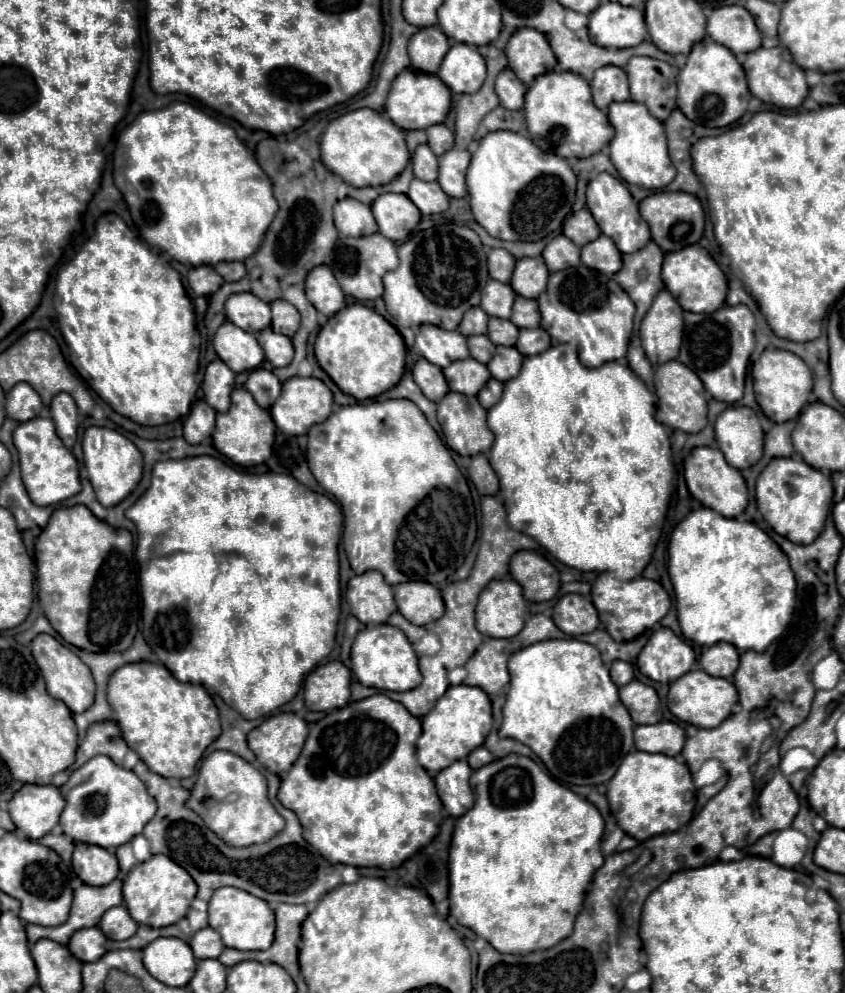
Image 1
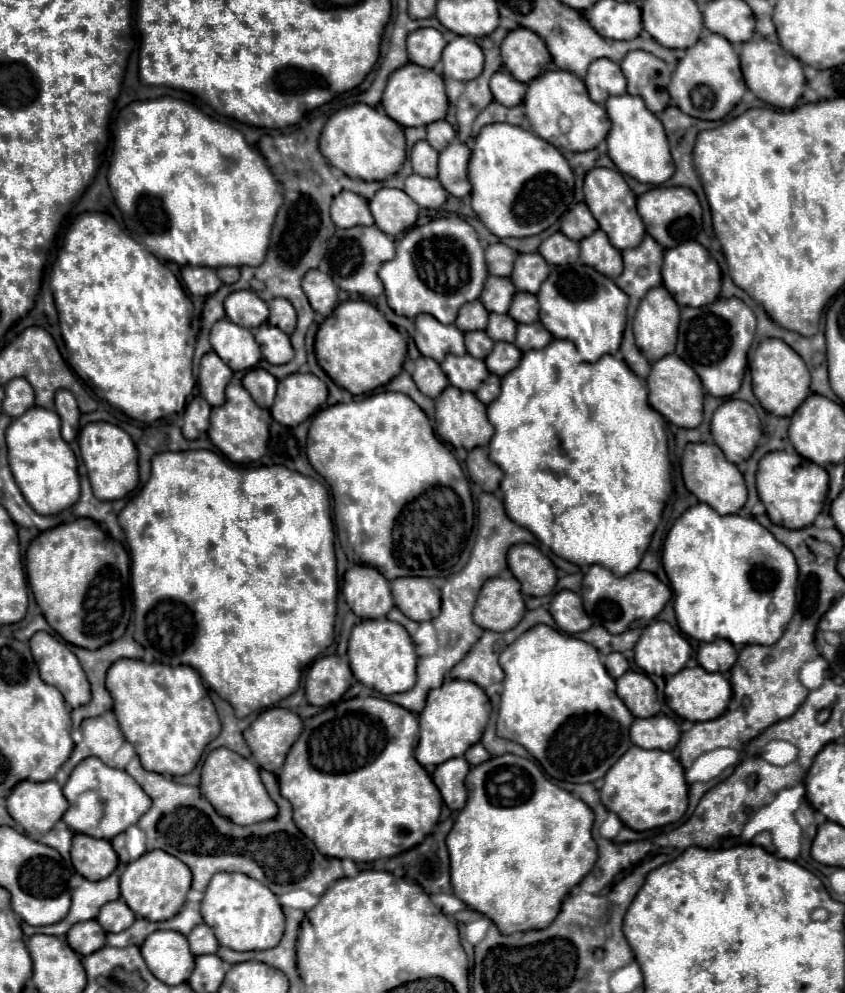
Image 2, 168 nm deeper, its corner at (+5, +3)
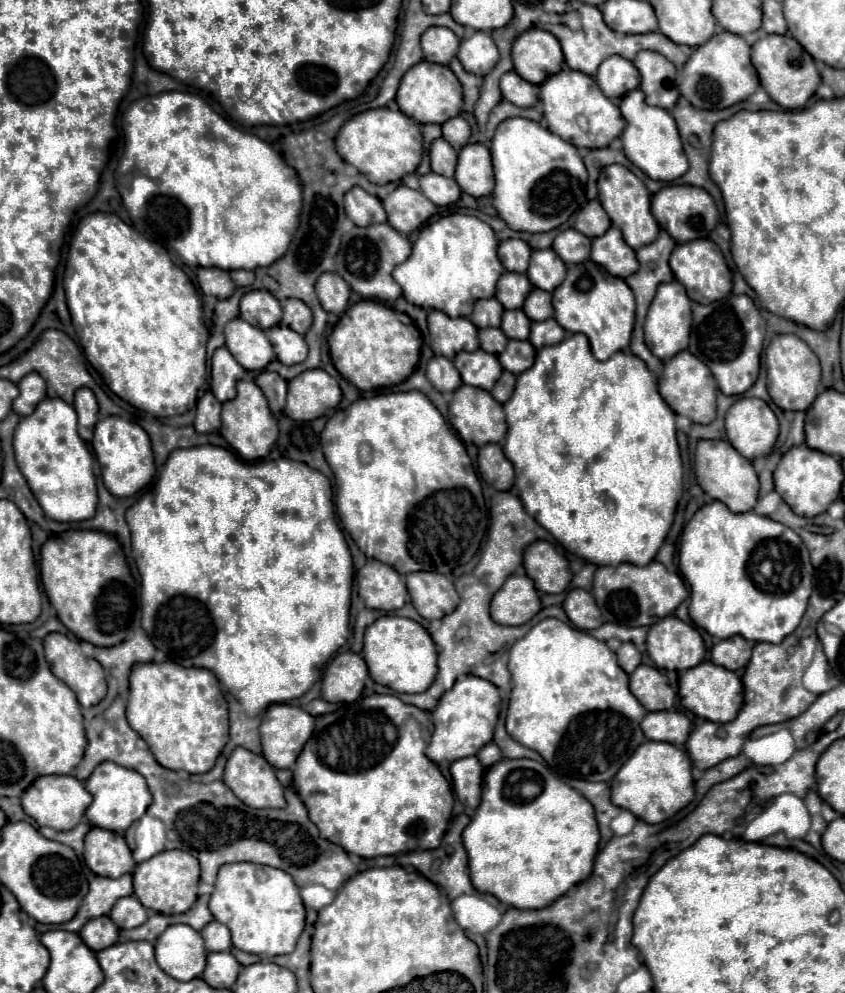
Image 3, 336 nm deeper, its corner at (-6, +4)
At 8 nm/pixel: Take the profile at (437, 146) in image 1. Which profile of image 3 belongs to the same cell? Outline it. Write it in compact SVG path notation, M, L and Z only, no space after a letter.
M455 116L453 120L447 120L441 128L443 128L443 138L445 138L455 150L461 150L461 148L467 144L469 134L471 134L469 124L467 124L461 116Z

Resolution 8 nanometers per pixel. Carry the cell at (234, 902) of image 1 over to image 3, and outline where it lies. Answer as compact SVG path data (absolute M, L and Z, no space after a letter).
M237 862L221 866L209 910L217 922L231 930L233 946L251 954L277 956L293 952L305 924L305 906L293 878L263 864Z

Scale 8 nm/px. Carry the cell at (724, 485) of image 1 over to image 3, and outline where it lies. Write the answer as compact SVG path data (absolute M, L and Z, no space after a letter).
M699 440L695 450L695 476L705 494L721 500L731 512L753 510L759 494L759 480L749 460L745 460L727 440Z

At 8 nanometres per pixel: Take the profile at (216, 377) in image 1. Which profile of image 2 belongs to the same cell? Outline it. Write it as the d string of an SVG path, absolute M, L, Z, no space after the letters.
M210 351L202 357L198 385L200 385L202 397L206 397L206 401L212 407L222 405L226 401L224 391L226 391L226 385L230 379L232 379L232 369L214 351Z

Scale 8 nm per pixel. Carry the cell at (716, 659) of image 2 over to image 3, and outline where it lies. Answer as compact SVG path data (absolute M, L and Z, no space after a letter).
M733 636L727 640L719 640L713 646L711 660L717 666L723 666L727 670L741 670L747 666L751 650L753 650L753 642L749 642L741 636Z

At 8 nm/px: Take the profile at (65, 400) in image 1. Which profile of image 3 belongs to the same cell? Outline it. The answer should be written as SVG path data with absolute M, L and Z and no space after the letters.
M79 388L75 392L75 412L77 412L77 418L79 418L79 436L89 442L93 438L93 428L95 428L95 422L97 422L97 400L95 400L95 394L89 390L89 388Z

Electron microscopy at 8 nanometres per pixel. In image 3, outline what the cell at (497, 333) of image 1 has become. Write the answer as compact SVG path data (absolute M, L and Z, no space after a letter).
M505 310L503 322L501 322L501 330L505 332L507 338L527 340L529 326L531 326L531 320L525 316L523 310Z

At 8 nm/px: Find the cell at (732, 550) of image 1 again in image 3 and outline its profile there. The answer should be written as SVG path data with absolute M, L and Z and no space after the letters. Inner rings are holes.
M717 500L699 508L689 520L689 524L683 528L679 548L679 570L691 586L691 620L699 628L721 640L729 636L743 636L745 640L753 642L779 644L799 626L807 608L807 600L811 596L813 566L803 540L781 522L775 522L767 516L759 516L755 512L729 512L729 508L725 508L725 504ZM765 560L773 564L773 578L765 578L759 570L759 564L763 566Z

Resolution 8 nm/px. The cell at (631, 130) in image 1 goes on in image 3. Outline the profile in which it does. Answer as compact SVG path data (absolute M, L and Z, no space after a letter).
M633 90L627 92L621 98L621 114L627 120L627 126L621 134L621 142L623 142L623 152L625 156L641 170L645 172L649 178L653 180L661 180L661 182L673 182L679 176L683 176L689 168L687 158L683 154L683 146L681 146L681 138L677 132L677 124L671 118L671 114L663 108L657 106L649 106L645 102L645 94L641 90Z

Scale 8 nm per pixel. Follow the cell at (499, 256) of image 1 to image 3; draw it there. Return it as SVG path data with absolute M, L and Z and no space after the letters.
M505 240L499 244L497 256L507 272L519 272L523 274L529 266L531 248L523 240Z

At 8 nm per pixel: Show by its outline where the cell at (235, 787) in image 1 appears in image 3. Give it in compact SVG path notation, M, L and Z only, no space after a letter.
M235 748L227 758L223 782L249 808L285 808L283 786L275 778L275 768L259 754Z

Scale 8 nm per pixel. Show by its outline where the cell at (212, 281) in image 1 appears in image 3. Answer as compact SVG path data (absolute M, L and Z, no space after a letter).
M199 268L197 282L203 294L209 294L215 298L231 296L235 290L235 282L229 278L229 272L219 268Z

